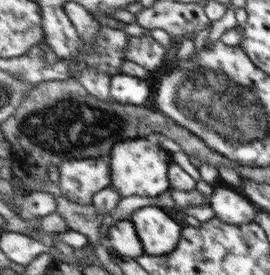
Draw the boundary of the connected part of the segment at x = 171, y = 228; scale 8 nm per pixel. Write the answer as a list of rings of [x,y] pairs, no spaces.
[[[145,206],[131,215],[145,255],[162,255],[175,250],[183,229],[162,208]]]

